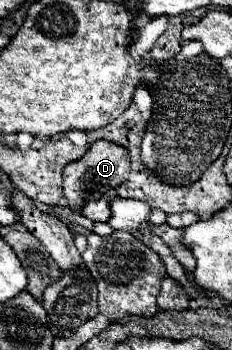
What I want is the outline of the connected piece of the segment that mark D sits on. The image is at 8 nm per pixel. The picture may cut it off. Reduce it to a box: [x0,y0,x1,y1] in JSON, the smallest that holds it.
[63,139,131,211]

